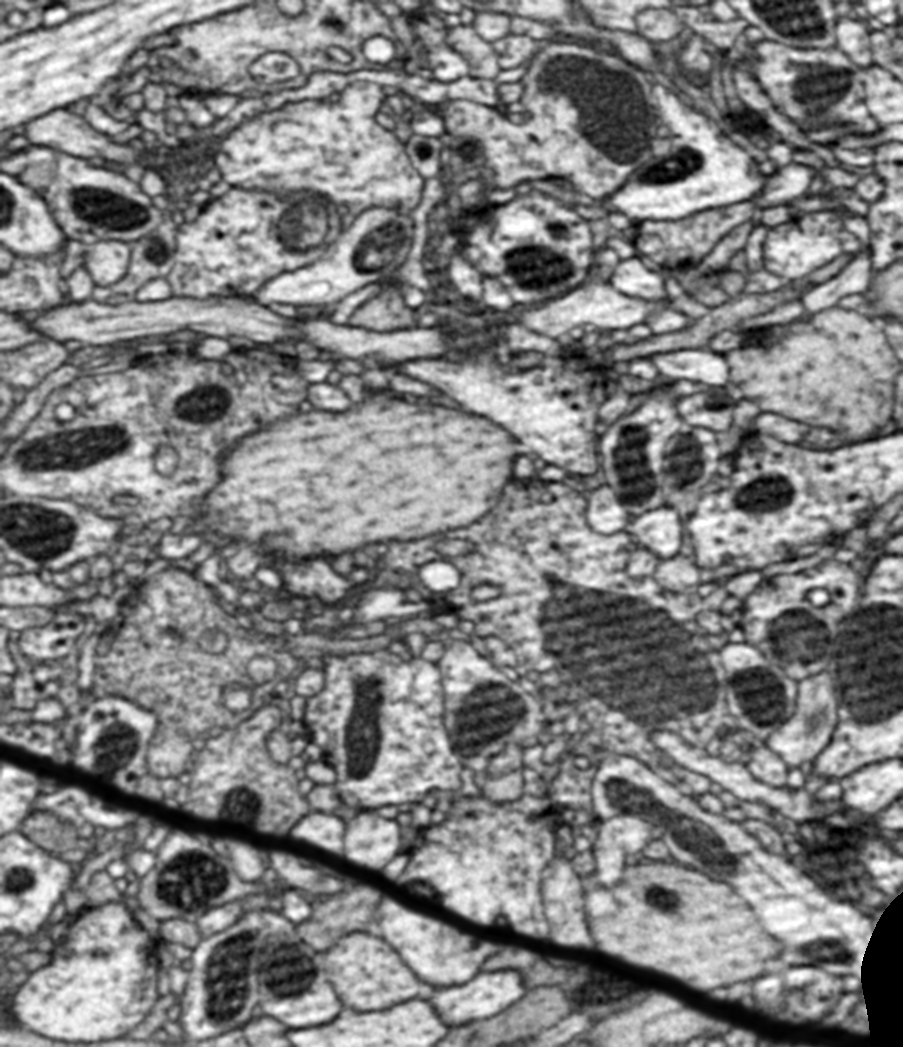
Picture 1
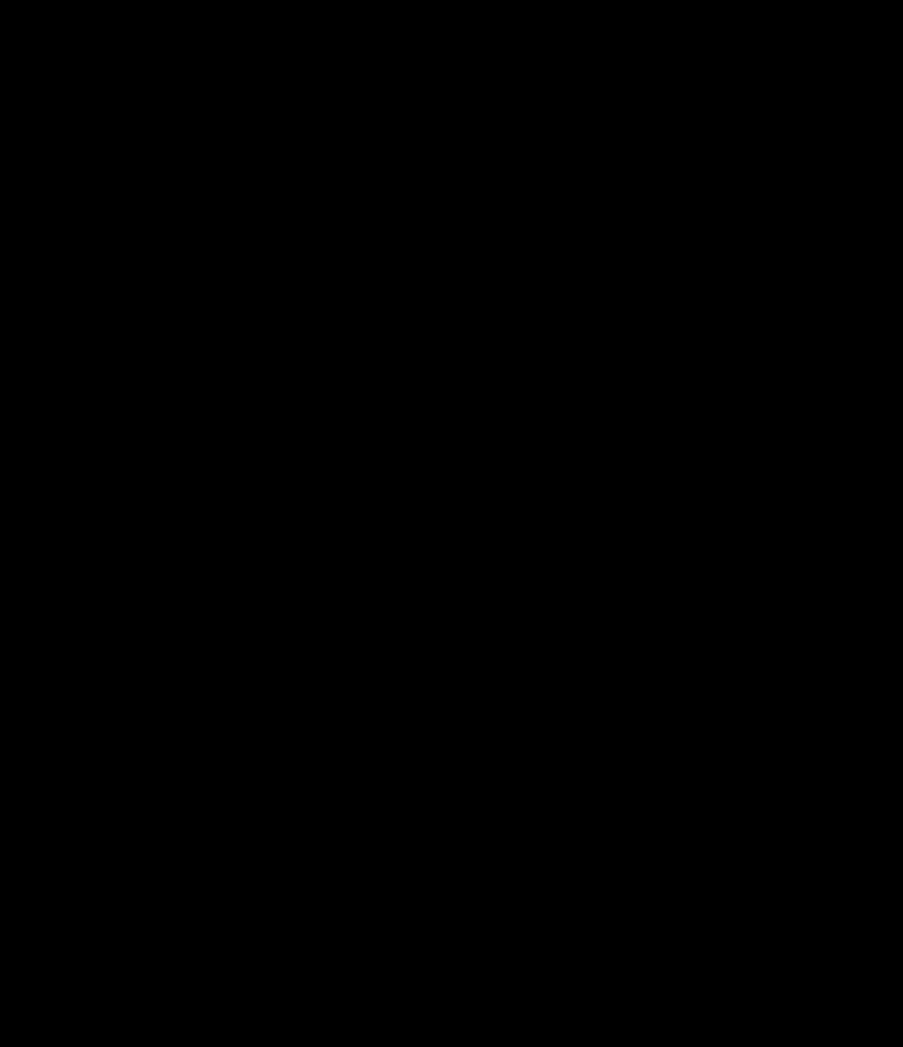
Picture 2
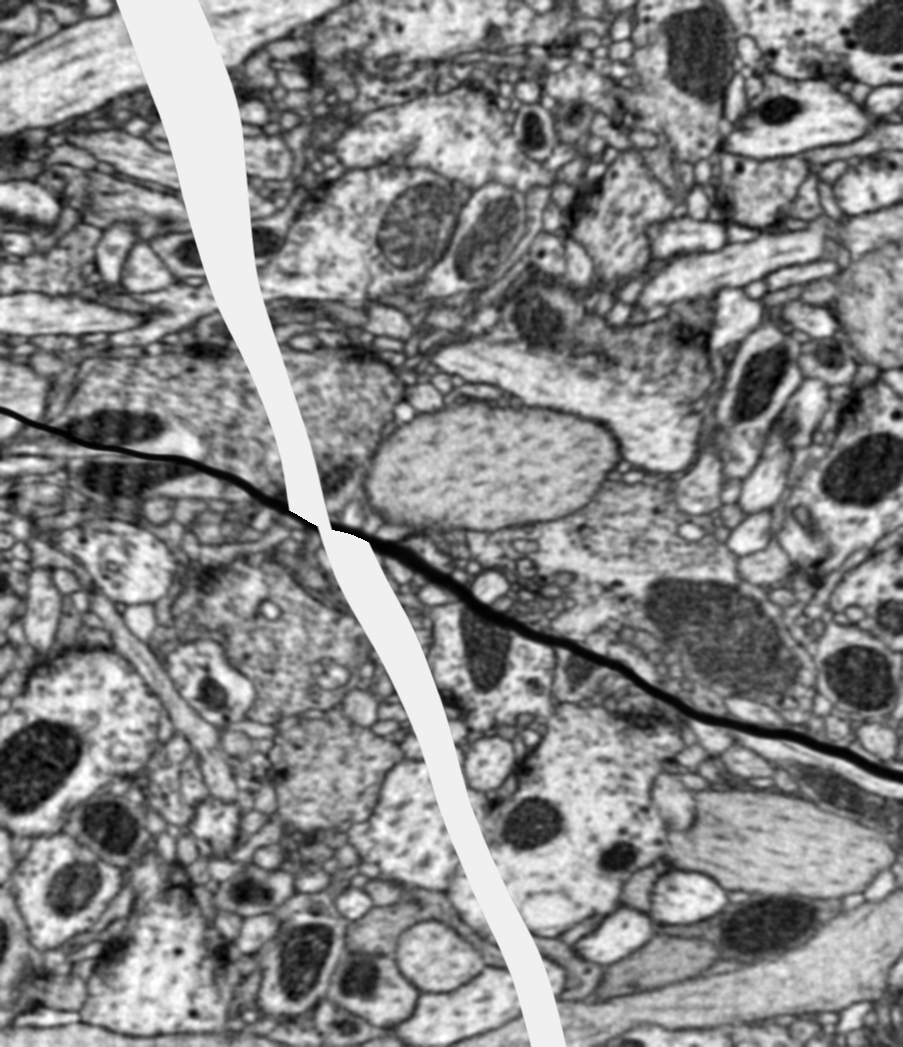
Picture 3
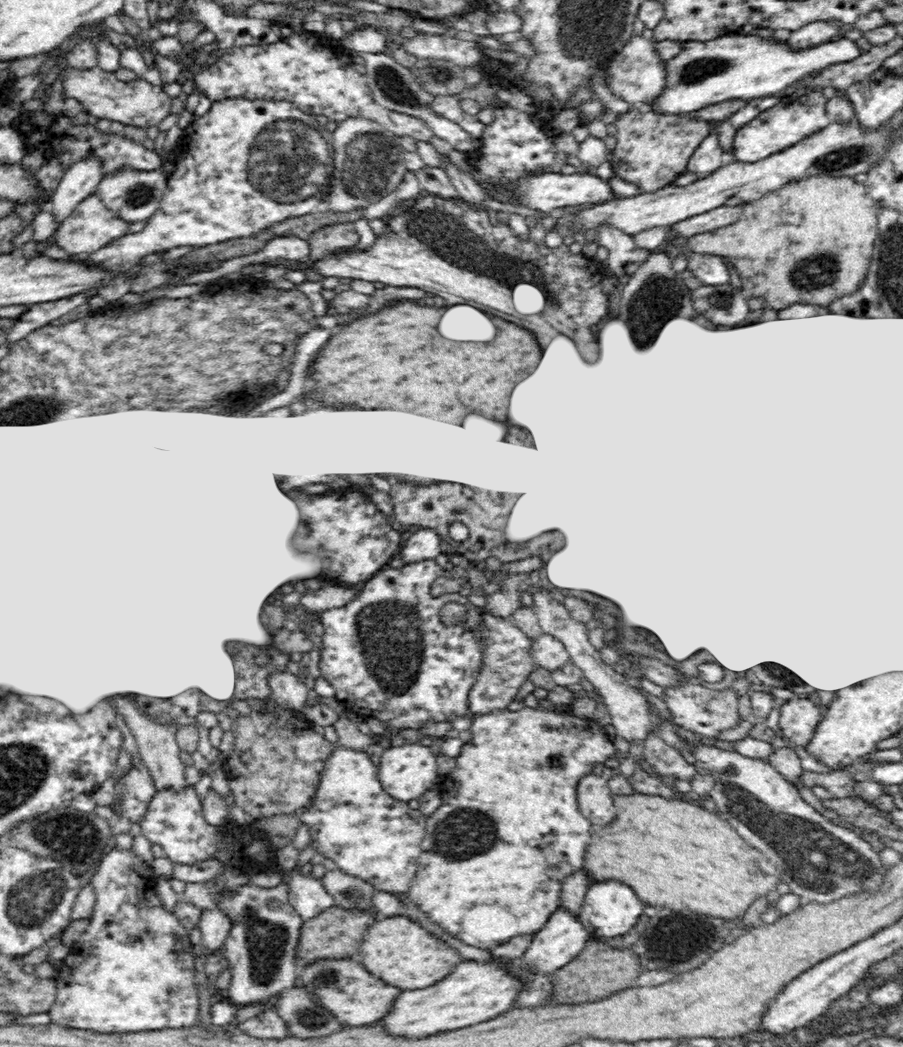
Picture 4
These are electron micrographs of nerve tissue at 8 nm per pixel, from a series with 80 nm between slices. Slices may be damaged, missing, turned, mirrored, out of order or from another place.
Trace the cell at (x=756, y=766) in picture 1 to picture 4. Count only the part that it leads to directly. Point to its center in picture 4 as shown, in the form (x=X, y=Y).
(x=798, y=720)

